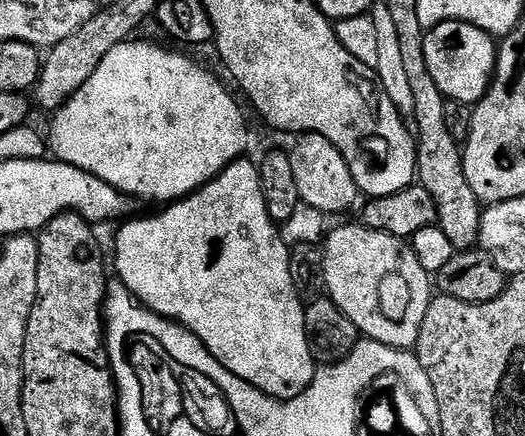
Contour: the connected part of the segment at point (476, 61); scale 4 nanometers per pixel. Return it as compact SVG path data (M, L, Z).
M442 22L424 33L425 64L429 64L429 76L433 76L437 88L441 88L443 97L453 102L463 102L474 107L486 96L491 87L491 79L495 76L495 56L497 53L496 39L486 34L481 28L464 22Z

